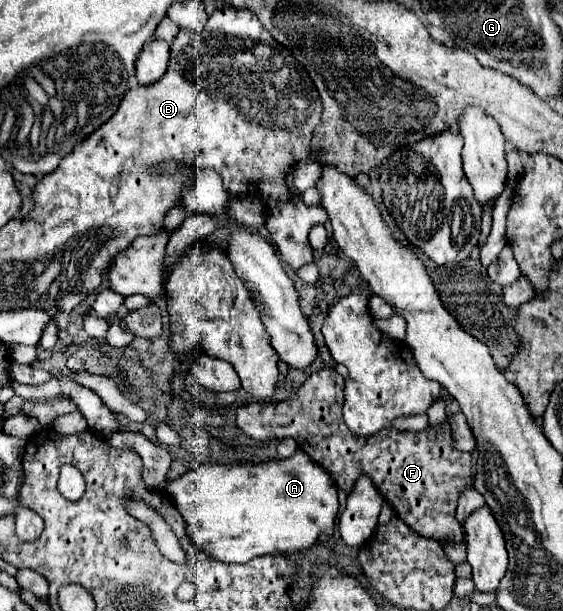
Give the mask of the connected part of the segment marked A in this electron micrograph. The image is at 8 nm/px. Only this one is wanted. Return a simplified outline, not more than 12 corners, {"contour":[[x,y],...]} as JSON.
{"contour":[[286,460],[203,462],[164,492],[214,560],[332,536],[334,482]]}

